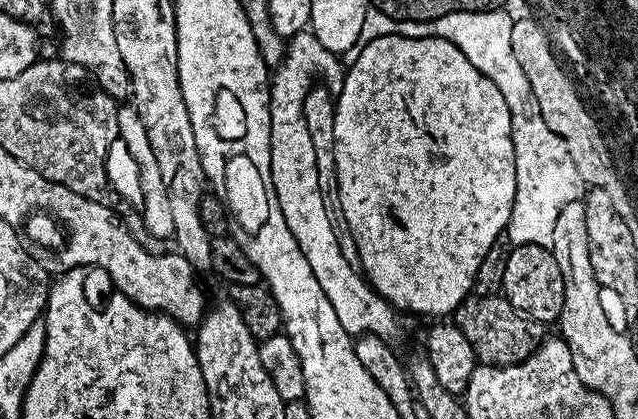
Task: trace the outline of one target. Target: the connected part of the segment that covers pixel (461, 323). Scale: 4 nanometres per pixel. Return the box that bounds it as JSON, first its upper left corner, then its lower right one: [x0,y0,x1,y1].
[451,293,547,366]

